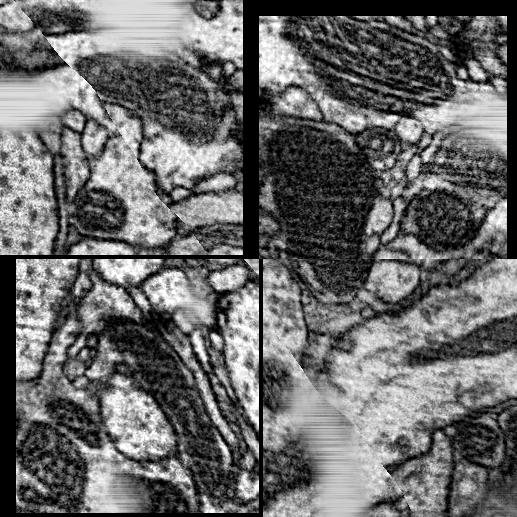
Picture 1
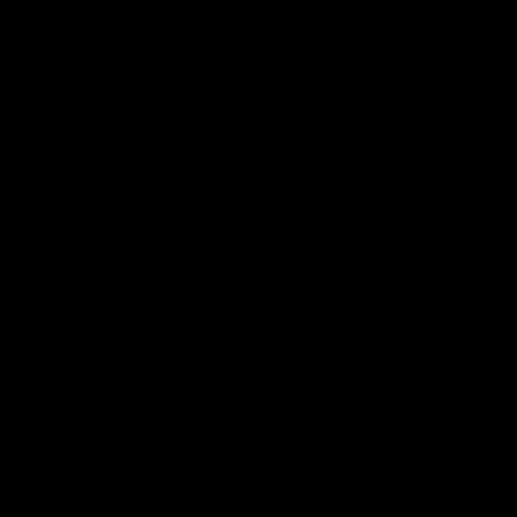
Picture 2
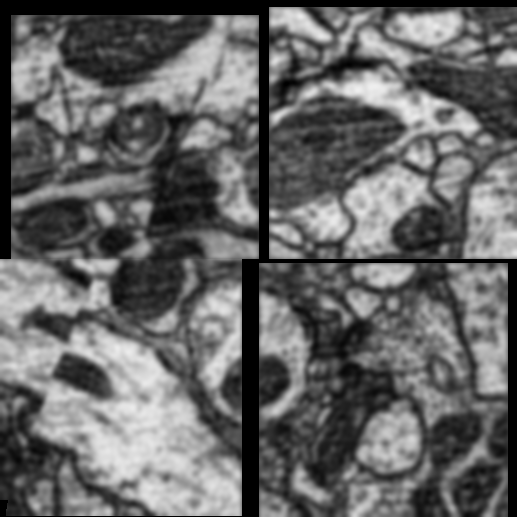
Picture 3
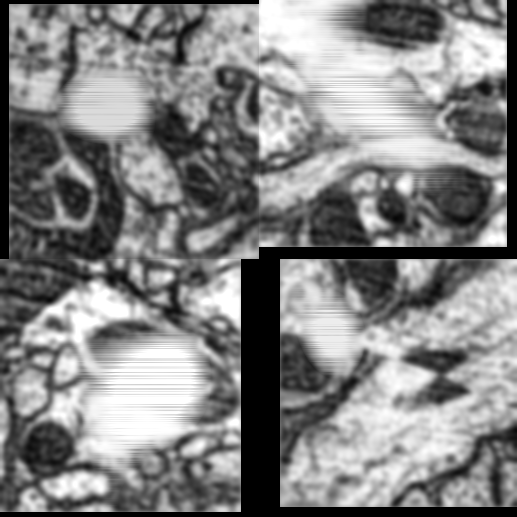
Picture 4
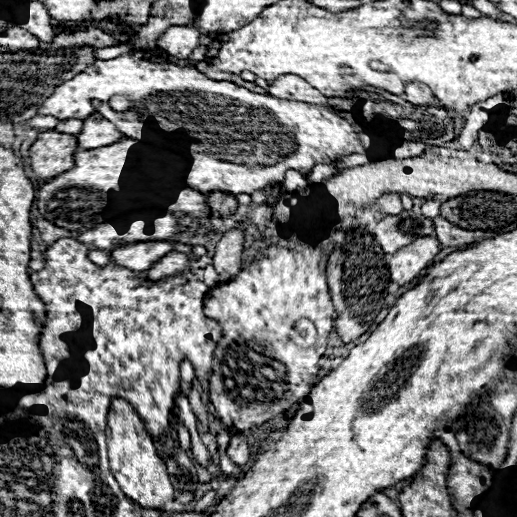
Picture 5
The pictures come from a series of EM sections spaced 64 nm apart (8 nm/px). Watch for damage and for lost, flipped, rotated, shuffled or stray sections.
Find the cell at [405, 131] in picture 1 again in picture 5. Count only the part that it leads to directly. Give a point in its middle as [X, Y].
[418, 94]

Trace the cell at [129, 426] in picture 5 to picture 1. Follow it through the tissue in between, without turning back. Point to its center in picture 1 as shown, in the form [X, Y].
[142, 431]

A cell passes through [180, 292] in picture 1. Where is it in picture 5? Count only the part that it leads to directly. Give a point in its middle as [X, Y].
[142, 255]

